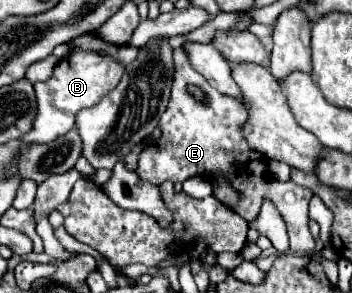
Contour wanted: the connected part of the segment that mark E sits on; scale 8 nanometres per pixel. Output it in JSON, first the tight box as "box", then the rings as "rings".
{"box":[137,48,315,254],"rings":[[[181,48],[173,52],[175,60],[175,74],[173,74],[173,88],[171,88],[171,100],[167,104],[167,110],[161,116],[161,138],[157,144],[147,145],[139,154],[137,162],[137,176],[151,182],[161,184],[165,180],[171,182],[183,182],[191,176],[209,176],[209,174],[223,173],[227,180],[235,186],[235,190],[241,194],[241,200],[233,206],[237,214],[241,214],[247,222],[251,222],[259,214],[259,204],[263,198],[273,200],[273,204],[279,208],[281,216],[287,222],[289,232],[289,250],[293,254],[313,254],[315,250],[315,238],[309,232],[309,214],[307,206],[311,200],[311,190],[297,186],[295,182],[277,182],[277,179],[269,177],[268,158],[251,150],[241,136],[239,128],[247,120],[247,110],[243,104],[233,98],[217,92],[213,86],[207,84],[207,80],[195,72]]]}

